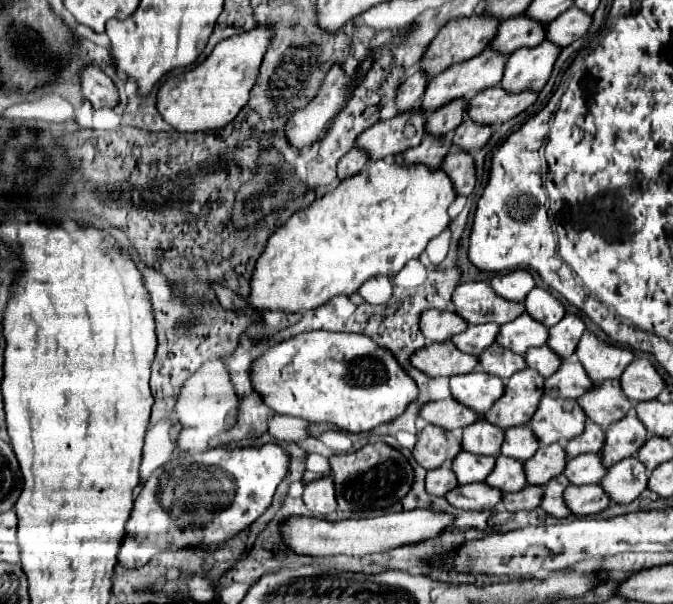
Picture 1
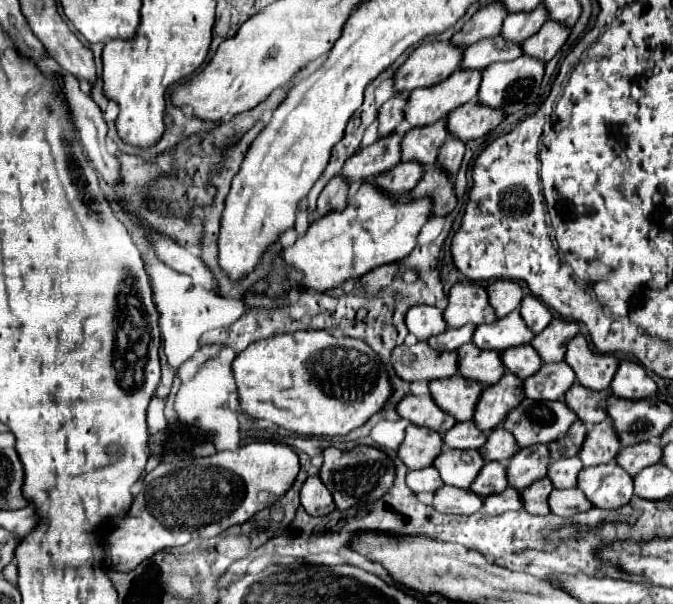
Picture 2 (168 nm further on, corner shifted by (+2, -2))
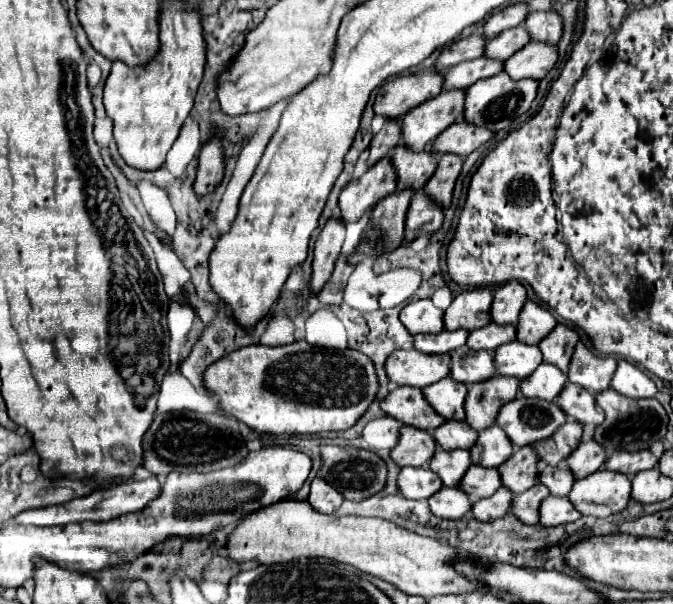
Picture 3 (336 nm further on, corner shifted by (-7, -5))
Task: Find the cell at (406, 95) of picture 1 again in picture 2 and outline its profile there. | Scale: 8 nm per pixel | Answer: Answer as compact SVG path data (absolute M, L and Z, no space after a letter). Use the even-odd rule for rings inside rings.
M395 93L381 109L379 109L379 137L385 137L395 131L395 127L403 121L403 109L407 107L409 93Z

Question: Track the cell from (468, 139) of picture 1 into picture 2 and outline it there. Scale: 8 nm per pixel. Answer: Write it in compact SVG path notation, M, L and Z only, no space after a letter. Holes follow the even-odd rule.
M447 137L439 149L437 161L453 177L463 161L463 155L465 155L465 141L451 141L451 137Z

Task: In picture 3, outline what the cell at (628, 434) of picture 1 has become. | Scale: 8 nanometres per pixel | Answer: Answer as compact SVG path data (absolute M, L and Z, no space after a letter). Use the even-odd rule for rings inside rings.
M590 438L580 442L580 446L572 452L572 456L568 456L566 466L576 478L586 478L588 474L600 470L604 462L606 462L606 450Z

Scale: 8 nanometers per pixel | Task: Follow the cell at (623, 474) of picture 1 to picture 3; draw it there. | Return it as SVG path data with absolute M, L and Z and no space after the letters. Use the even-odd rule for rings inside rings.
M596 470L592 476L574 482L568 500L584 516L608 518L628 506L630 490L632 484L628 476L610 470Z

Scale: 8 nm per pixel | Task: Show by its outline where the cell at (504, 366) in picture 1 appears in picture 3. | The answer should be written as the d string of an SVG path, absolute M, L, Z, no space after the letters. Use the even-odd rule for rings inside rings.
M468 346L456 348L456 352L450 352L452 356L452 368L450 368L450 378L462 384L474 384L478 380L488 380L490 376L496 374L494 368L494 358L490 352L476 352L470 350Z

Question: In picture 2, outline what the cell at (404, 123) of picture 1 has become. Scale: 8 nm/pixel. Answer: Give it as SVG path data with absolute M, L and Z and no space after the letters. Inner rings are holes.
M395 131L391 133L391 137L381 137L369 147L359 149L355 155L349 157L347 165L343 167L343 177L353 183L371 179L373 175L393 169L401 161L401 141L403 137Z

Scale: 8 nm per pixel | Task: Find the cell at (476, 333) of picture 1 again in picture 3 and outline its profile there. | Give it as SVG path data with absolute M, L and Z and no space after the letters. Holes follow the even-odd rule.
M442 330L438 334L416 334L414 348L424 354L444 354L464 346L466 340L468 340L468 330L460 330L460 332Z

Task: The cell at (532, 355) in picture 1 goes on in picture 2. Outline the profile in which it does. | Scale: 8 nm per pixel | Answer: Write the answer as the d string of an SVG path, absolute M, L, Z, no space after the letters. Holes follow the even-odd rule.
M519 345L519 347L511 347L503 351L503 363L519 379L531 377L533 373L539 371L539 365L543 365L539 353L535 353L531 345Z

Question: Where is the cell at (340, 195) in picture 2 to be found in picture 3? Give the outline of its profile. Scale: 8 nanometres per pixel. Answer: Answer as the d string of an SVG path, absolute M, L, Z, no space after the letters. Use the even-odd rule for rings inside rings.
M328 220L314 246L314 262L312 262L312 278L310 278L312 294L318 294L328 282L334 264L338 260L344 236L346 236L346 226L340 220Z

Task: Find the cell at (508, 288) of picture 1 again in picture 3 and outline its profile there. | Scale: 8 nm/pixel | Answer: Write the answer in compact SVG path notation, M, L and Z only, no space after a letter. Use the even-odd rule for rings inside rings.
M506 282L494 290L494 300L490 306L490 318L496 324L516 326L518 314L526 302L526 290L520 282Z

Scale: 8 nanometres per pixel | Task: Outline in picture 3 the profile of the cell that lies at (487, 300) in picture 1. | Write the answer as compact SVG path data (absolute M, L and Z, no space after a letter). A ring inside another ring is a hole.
M474 288L458 294L444 312L444 328L476 330L490 324L490 304L492 290L488 288Z

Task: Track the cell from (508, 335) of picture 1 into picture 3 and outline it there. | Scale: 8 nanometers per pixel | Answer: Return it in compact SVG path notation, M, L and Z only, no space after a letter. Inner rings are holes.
M490 322L484 328L478 328L476 332L470 332L466 346L472 350L490 350L494 352L500 344L516 340L516 328L514 326L500 326Z

